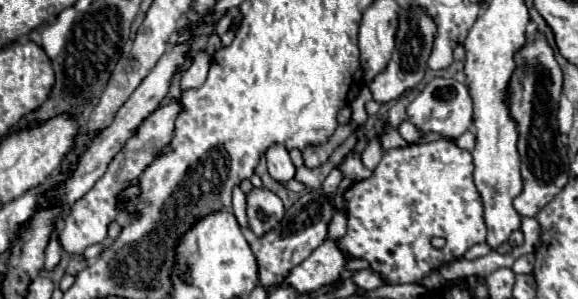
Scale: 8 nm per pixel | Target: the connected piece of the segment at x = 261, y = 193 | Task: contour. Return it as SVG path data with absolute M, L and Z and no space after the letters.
M253 188L247 196L247 216L253 234L263 236L283 220L285 208L283 202L271 190Z

